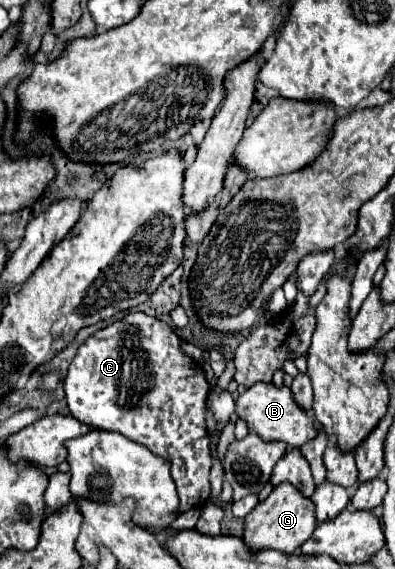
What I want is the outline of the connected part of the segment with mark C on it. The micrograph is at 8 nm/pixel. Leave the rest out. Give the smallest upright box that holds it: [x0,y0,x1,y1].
[64,312,210,508]

